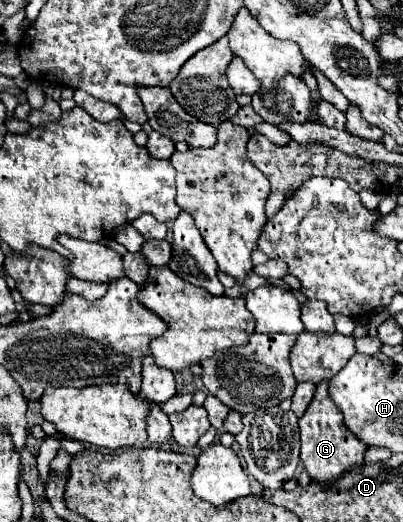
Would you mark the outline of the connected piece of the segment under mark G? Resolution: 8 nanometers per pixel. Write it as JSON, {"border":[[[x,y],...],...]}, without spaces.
{"border":[[[322,380],[316,386],[314,398],[298,424],[300,424],[300,440],[302,440],[300,458],[312,480],[332,482],[332,478],[340,478],[340,474],[344,474],[344,470],[350,470],[352,466],[364,462],[364,452],[368,446],[346,428],[344,414],[340,414],[340,410],[336,410],[336,404],[332,402],[332,398],[328,394],[328,380]]]}

